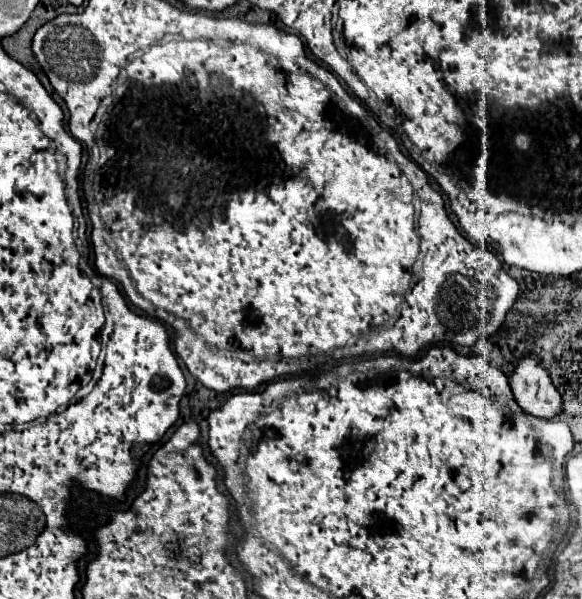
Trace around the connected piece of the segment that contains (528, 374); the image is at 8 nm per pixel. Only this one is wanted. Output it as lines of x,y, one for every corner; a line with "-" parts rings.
526,353
510,375
510,387
522,411
538,418
554,417
562,409
562,397
552,385
538,355

